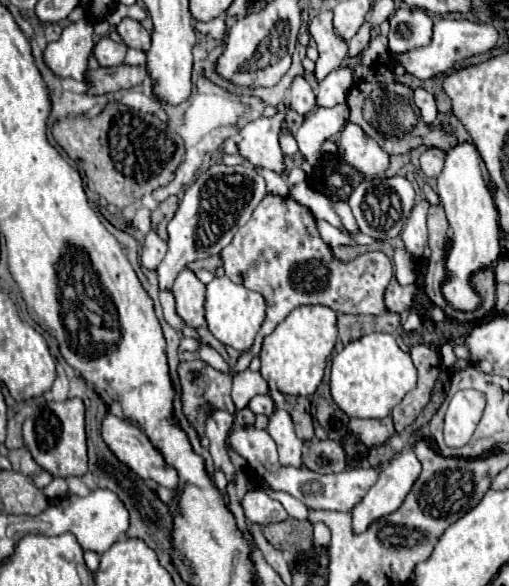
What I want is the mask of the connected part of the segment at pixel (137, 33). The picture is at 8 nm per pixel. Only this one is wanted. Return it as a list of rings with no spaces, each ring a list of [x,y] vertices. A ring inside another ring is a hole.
[[[128,18],[128,20],[122,20],[118,24],[118,34],[122,36],[122,40],[126,42],[128,48],[136,48],[136,50],[148,50],[148,44],[150,44],[150,32],[146,32],[142,28],[140,22]]]

